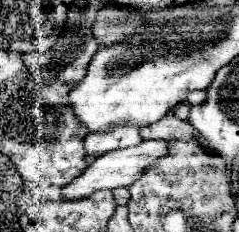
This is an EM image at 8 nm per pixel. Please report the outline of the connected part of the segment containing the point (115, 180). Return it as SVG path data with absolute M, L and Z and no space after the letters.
M144 140L138 146L130 146L130 148L122 148L122 150L114 150L108 152L104 156L98 156L78 178L74 178L74 182L62 186L62 196L68 200L78 200L78 198L86 198L92 192L98 190L116 190L116 188L126 188L130 186L138 174L150 166L158 156L166 154L166 142L162 140Z

